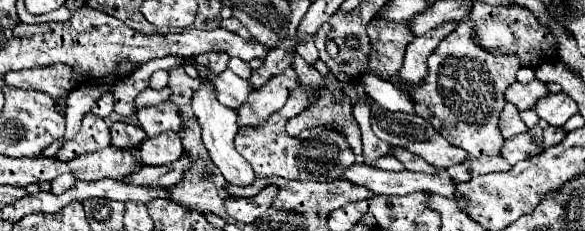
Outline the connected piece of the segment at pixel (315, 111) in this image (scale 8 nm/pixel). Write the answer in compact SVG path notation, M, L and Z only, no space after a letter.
M334 75L324 77L320 103L306 109L286 123L286 133L296 137L304 129L324 125L333 127L343 135L356 158L357 163L364 163L360 127L353 117L350 99L342 93L342 88L336 83Z

